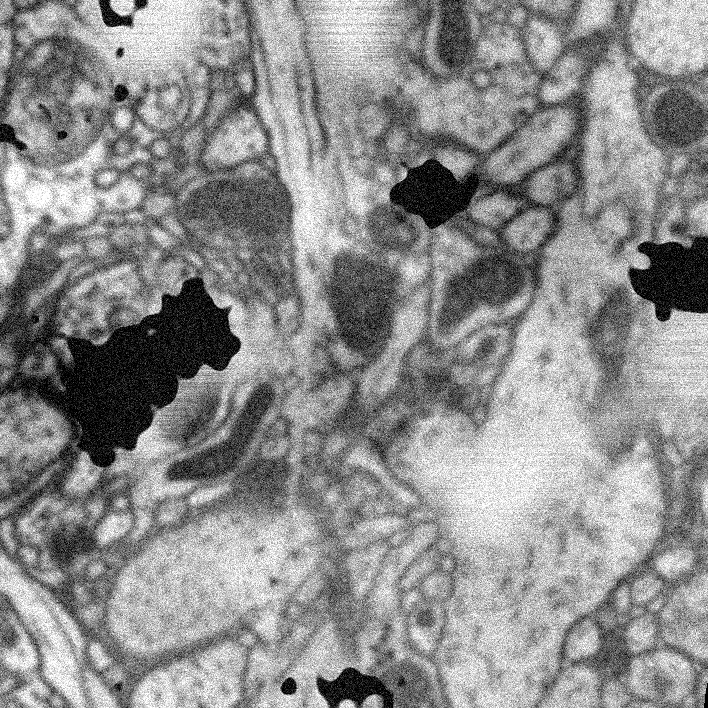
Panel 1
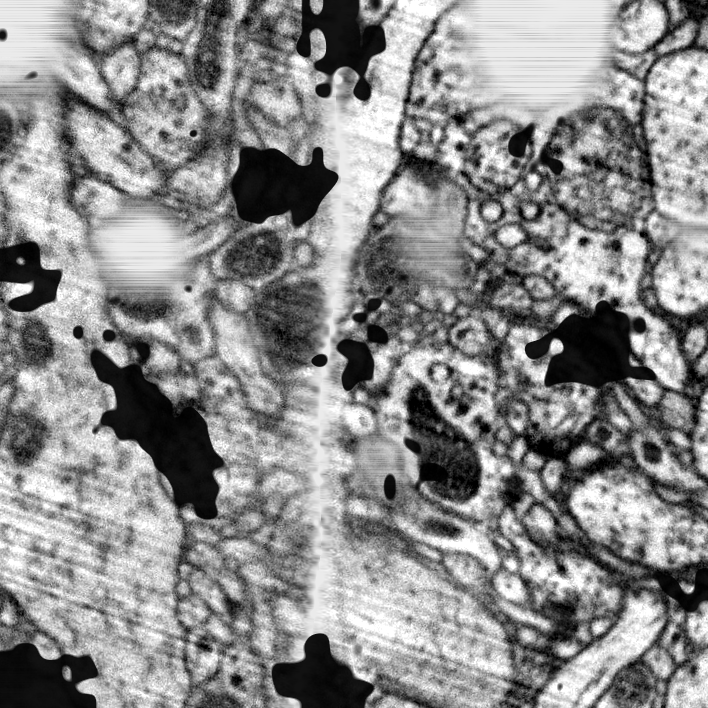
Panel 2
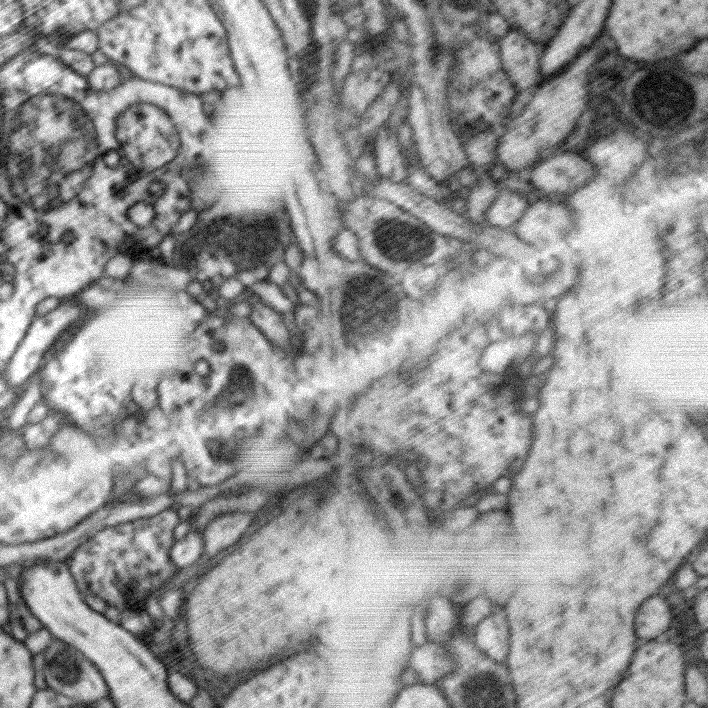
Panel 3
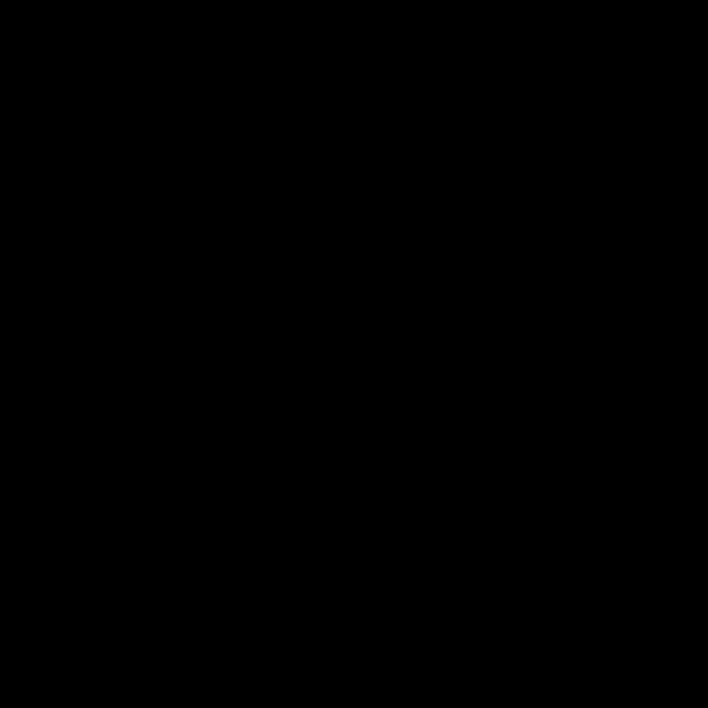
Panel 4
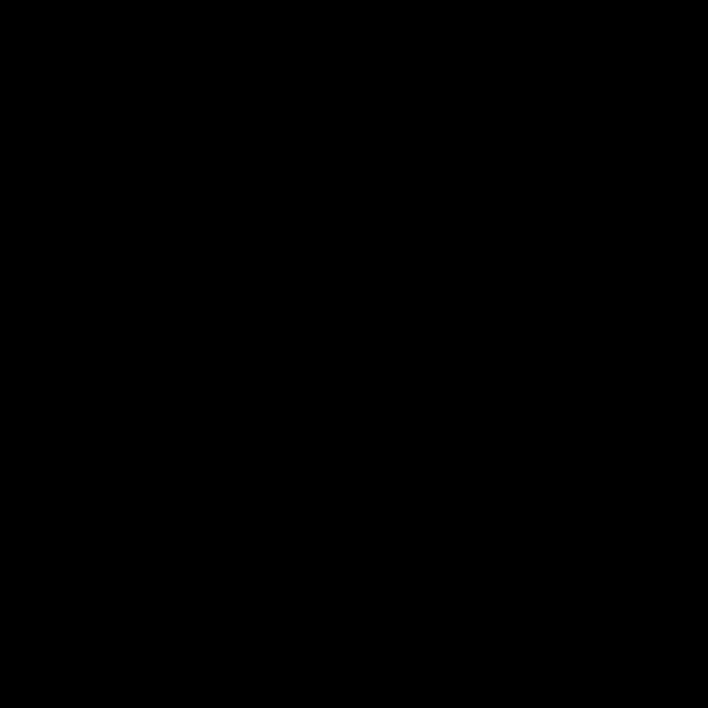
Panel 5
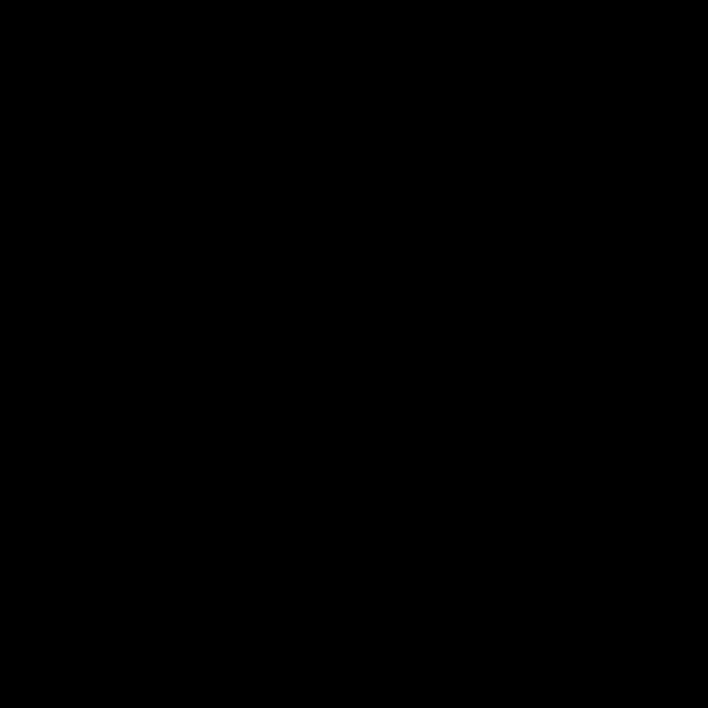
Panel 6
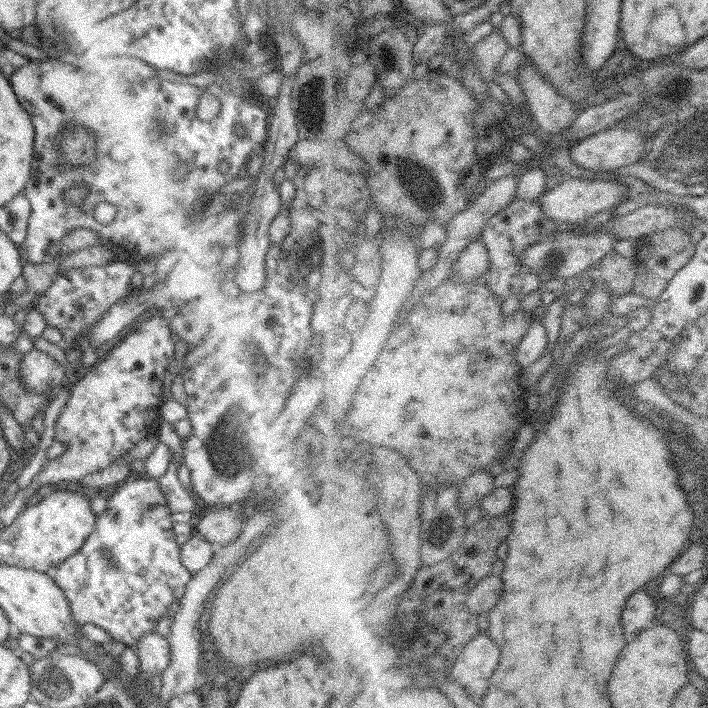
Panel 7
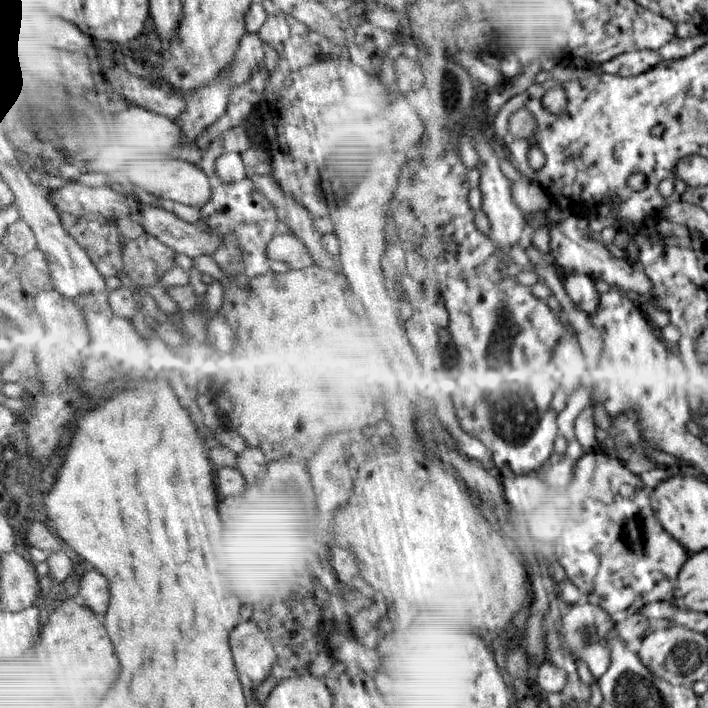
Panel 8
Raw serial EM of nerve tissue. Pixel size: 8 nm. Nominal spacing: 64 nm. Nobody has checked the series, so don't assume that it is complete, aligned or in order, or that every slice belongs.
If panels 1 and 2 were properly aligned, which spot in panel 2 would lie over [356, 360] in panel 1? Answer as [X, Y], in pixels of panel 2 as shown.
[288, 388]

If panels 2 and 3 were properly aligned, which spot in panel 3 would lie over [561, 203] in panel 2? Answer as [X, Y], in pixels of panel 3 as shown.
[85, 185]

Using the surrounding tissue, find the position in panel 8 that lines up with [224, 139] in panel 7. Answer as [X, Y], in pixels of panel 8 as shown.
[539, 132]

